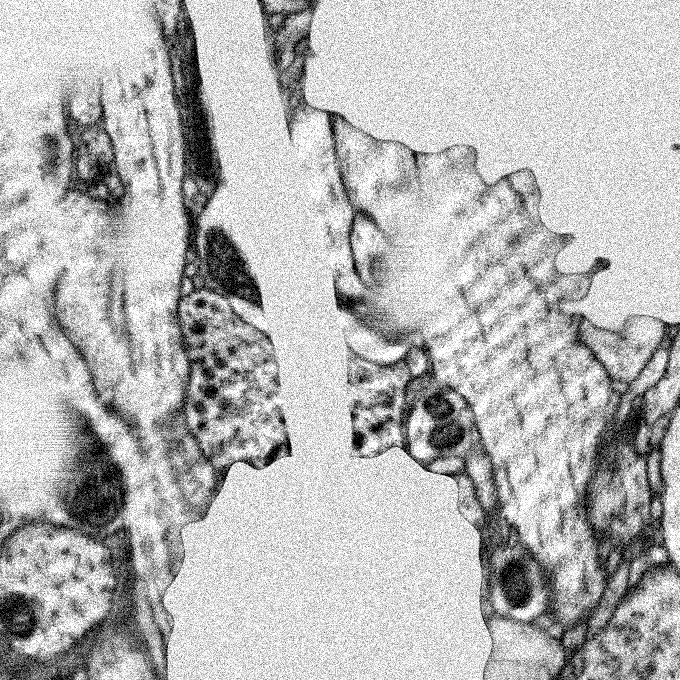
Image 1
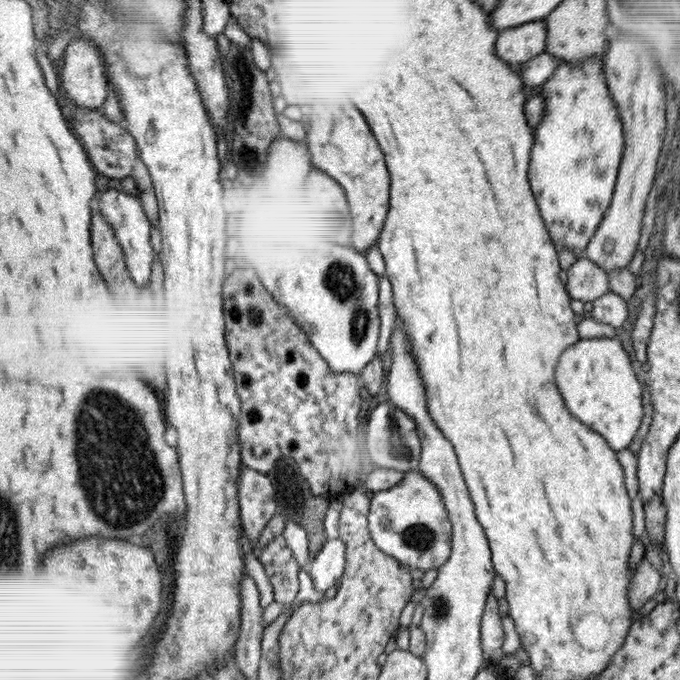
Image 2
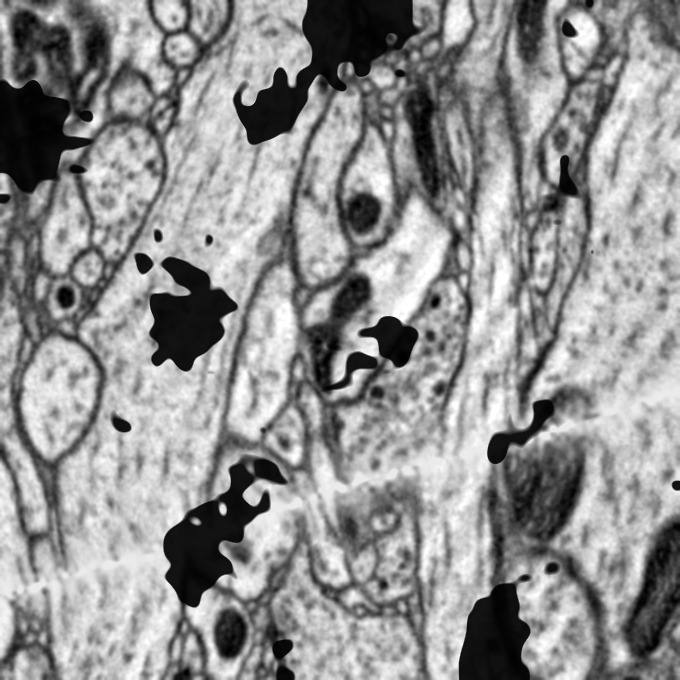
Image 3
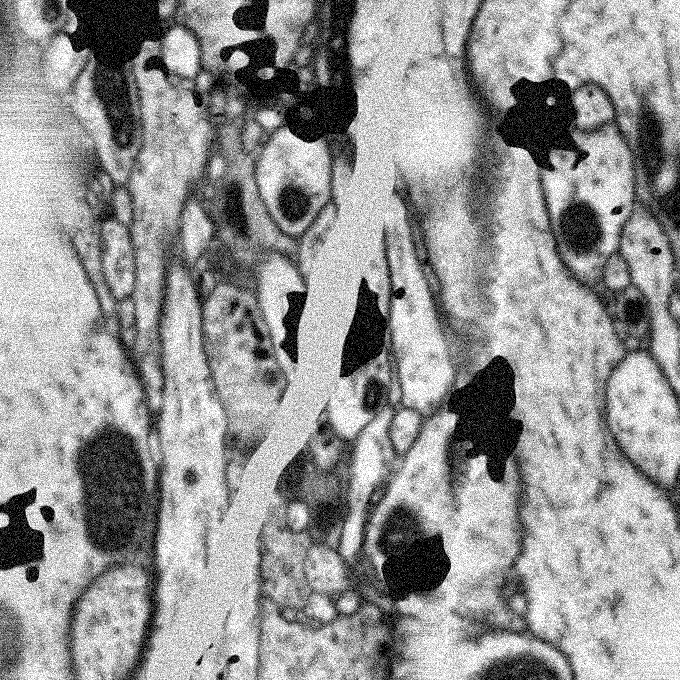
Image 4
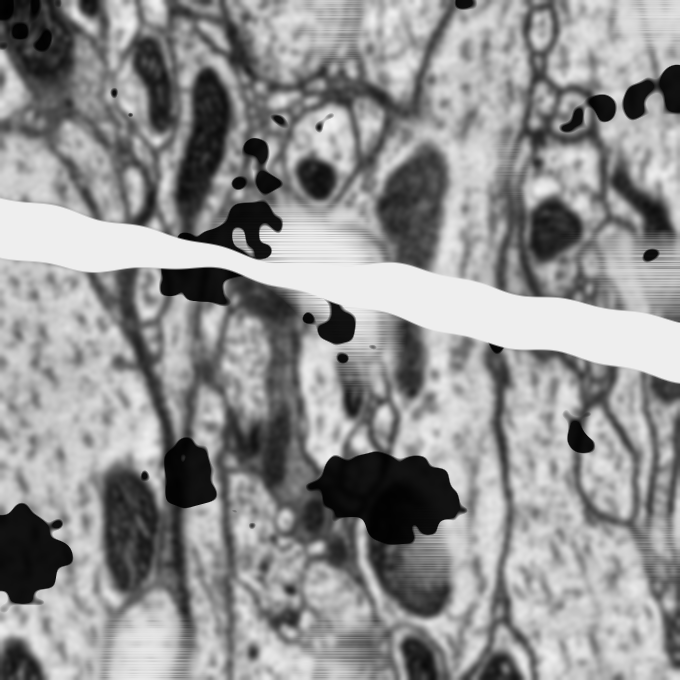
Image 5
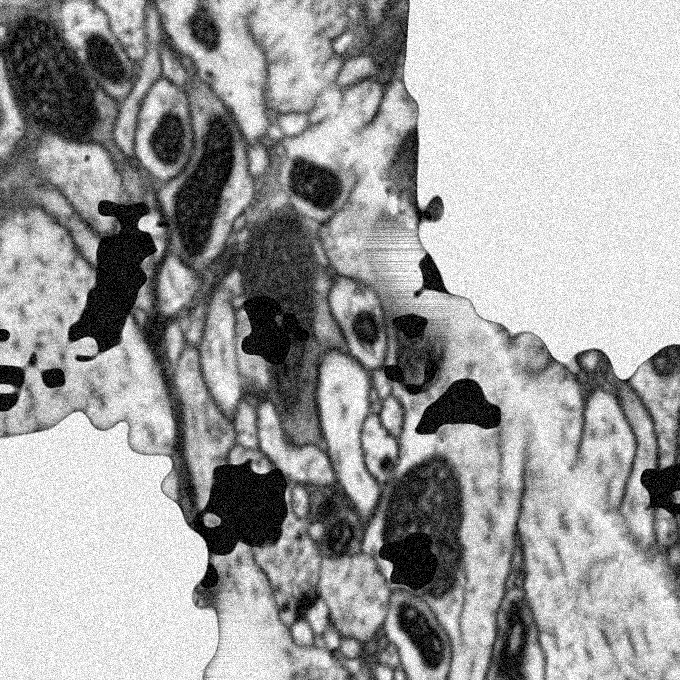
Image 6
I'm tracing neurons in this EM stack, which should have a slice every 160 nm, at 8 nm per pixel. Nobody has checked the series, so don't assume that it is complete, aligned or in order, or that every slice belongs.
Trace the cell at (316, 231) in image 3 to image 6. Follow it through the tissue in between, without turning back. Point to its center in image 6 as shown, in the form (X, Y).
(358, 306)

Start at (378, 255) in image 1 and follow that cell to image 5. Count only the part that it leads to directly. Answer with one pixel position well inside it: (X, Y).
(322, 153)

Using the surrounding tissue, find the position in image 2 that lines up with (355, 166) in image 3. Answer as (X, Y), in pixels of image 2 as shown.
(329, 170)

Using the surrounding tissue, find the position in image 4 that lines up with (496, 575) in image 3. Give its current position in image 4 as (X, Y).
(149, 570)

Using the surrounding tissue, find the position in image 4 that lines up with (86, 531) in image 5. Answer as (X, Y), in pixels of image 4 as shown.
(74, 520)

